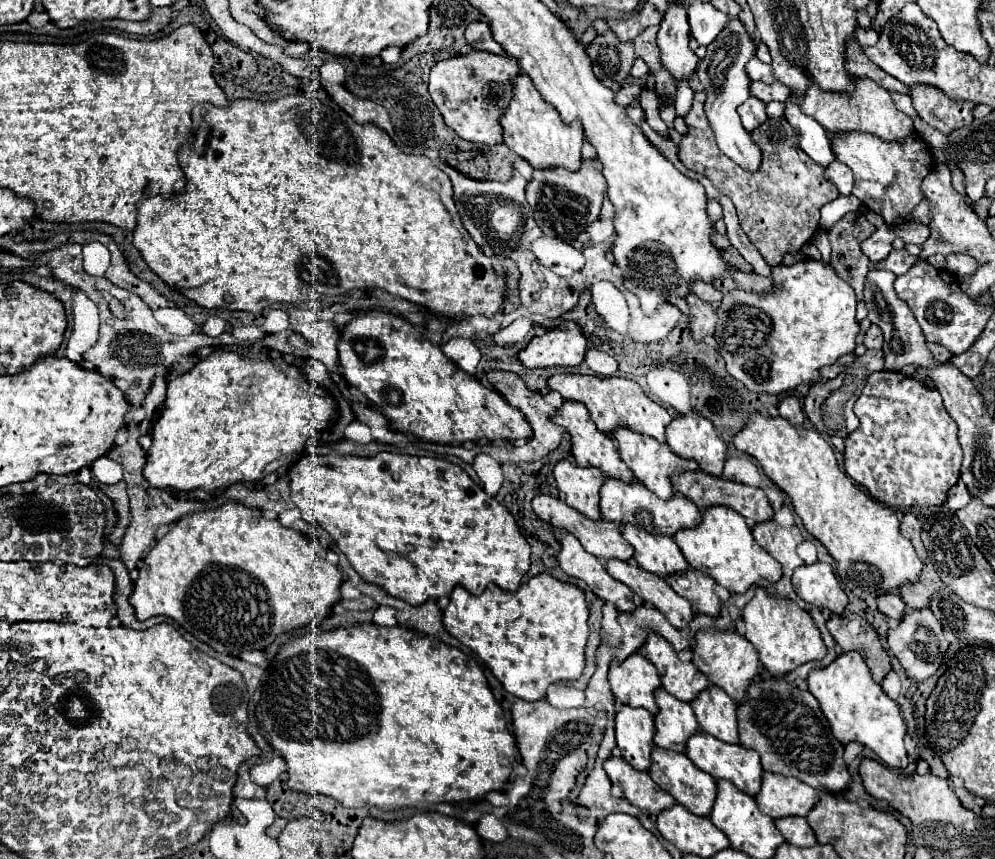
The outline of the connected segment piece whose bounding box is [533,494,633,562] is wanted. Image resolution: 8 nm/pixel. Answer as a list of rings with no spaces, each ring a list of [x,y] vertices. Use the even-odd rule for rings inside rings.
[[[539,494],[533,498],[533,512],[547,524],[551,524],[553,528],[563,528],[567,532],[571,532],[579,542],[581,546],[593,554],[595,558],[599,560],[611,560],[611,558],[617,558],[617,560],[631,560],[633,558],[633,548],[631,544],[627,544],[627,540],[621,536],[619,532],[619,524],[615,522],[609,522],[609,520],[599,520],[599,522],[593,522],[585,516],[581,516],[577,510],[573,510],[571,506],[567,506],[565,502],[561,502],[559,498],[551,498],[551,496],[545,496],[545,494]]]

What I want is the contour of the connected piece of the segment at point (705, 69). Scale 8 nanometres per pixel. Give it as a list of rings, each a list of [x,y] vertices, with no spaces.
[[[733,18],[723,32],[717,36],[717,40],[713,40],[707,46],[707,56],[701,60],[701,64],[697,66],[697,76],[703,84],[703,92],[707,94],[705,100],[705,116],[711,124],[711,130],[715,134],[715,142],[719,146],[719,150],[731,158],[735,164],[743,166],[749,172],[759,170],[761,164],[761,148],[751,140],[751,134],[741,126],[737,108],[751,96],[749,94],[749,76],[745,72],[745,64],[751,56],[755,56],[755,42],[747,36],[745,26],[739,22],[739,18]]]

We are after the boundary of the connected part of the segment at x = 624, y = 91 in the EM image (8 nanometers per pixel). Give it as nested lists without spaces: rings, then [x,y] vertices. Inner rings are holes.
[[[625,84],[625,86],[621,86],[619,92],[615,94],[615,102],[621,104],[621,106],[627,106],[627,104],[631,104],[635,98],[639,98],[639,94],[641,94],[641,86],[637,86],[637,84]]]

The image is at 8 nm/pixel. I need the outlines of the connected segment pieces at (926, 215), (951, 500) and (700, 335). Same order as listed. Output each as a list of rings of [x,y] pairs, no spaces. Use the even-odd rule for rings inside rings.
[[[923,200],[917,208],[915,208],[915,216],[913,216],[915,222],[921,222],[921,224],[927,224],[931,220],[931,210],[929,210],[929,204],[927,200]]]
[[[959,480],[959,482],[955,484],[955,488],[951,488],[951,492],[949,492],[947,508],[955,512],[955,510],[959,510],[959,508],[965,508],[965,506],[969,504],[969,500],[971,500],[971,496],[969,496],[965,484]]]
[[[695,294],[685,296],[689,304],[689,330],[697,342],[701,342],[705,336],[711,336],[715,332],[717,314],[709,302],[699,300]]]

